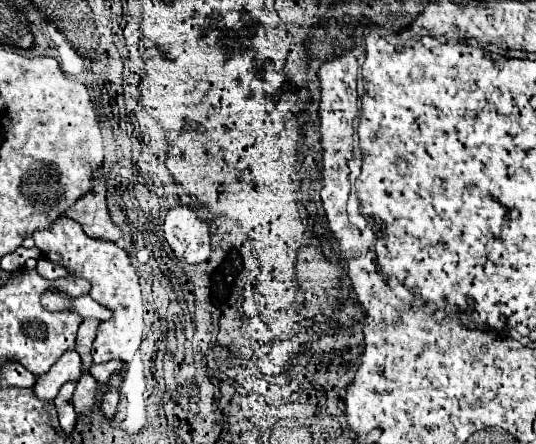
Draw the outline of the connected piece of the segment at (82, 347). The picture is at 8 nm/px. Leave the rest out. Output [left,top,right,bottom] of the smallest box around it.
[75,319,99,373]

